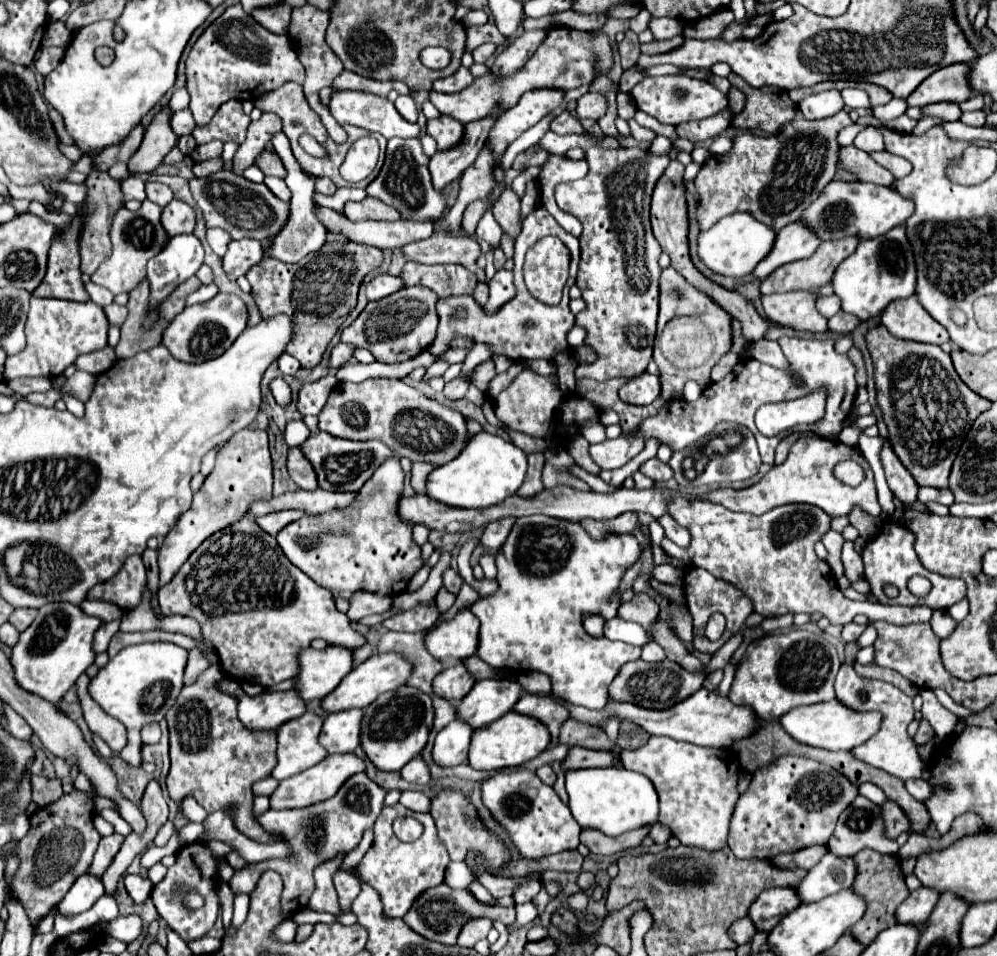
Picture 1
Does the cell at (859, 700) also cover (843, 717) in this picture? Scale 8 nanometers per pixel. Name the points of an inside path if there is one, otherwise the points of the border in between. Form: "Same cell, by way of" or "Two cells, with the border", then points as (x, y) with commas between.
Two cells, with the border (835, 699), (843, 704), (844, 707), (861, 714), (880, 713), (879, 731), (873, 734), (866, 742), (850, 751)

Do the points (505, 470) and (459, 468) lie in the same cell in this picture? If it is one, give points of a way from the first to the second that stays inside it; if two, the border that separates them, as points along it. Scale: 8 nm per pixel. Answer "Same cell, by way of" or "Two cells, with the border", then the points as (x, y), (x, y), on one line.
Same cell, by way of (482, 467)

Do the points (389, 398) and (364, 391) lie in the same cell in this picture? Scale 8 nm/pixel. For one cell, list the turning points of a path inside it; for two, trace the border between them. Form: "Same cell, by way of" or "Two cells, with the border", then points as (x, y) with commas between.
Same cell, by way of (378, 389)

